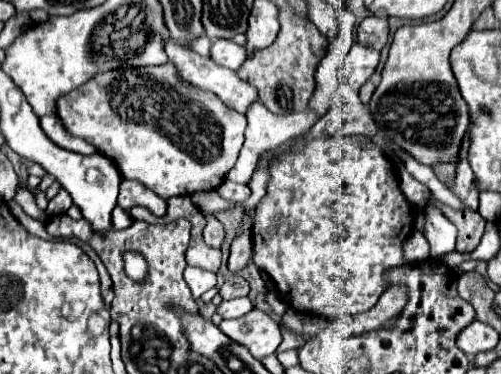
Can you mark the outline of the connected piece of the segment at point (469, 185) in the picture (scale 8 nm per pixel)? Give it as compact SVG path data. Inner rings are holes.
M465 137L463 147L461 147L461 163L457 165L457 177L455 177L455 185L453 185L453 193L465 203L467 209L477 211L479 207L479 189L477 189L477 177L471 171L469 163L467 163L467 147L469 147L469 137Z

